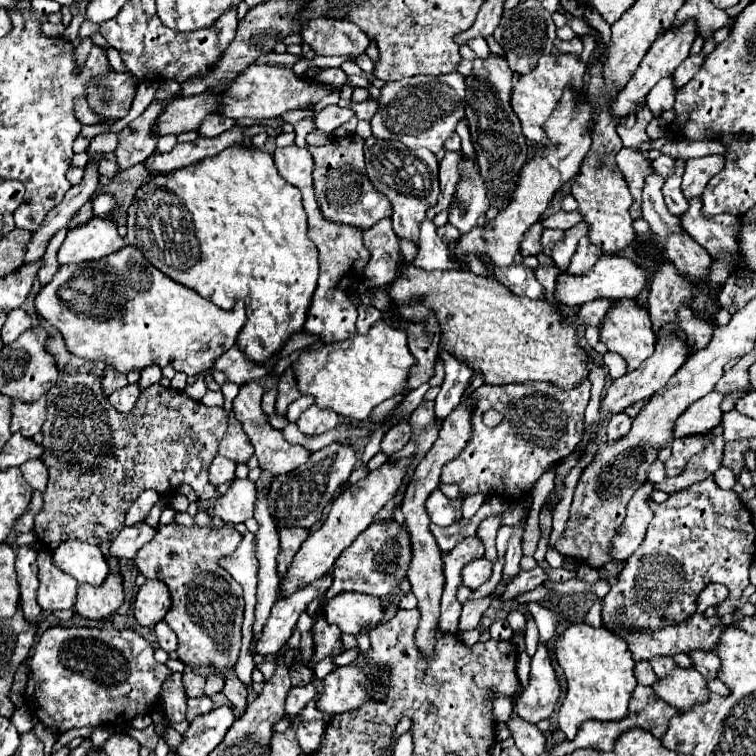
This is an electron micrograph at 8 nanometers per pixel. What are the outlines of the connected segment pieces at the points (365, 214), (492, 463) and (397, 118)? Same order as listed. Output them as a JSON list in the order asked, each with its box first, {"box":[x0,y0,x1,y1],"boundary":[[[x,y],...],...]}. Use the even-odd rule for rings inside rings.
[{"box":[309,135,391,229],"boundary":[[[349,135],[333,139],[329,145],[323,147],[309,147],[309,153],[313,155],[315,161],[315,173],[313,173],[315,195],[323,215],[341,225],[355,225],[361,229],[369,229],[383,217],[391,215],[391,203],[369,183],[365,171],[363,145],[365,139],[361,139],[359,135]]]},{"box":[441,379,591,501],"boundary":[[[583,379],[573,389],[561,389],[555,387],[553,383],[481,385],[477,389],[477,395],[481,395],[481,403],[477,403],[477,411],[473,411],[473,439],[469,441],[467,453],[463,451],[457,459],[445,463],[441,483],[455,483],[463,495],[489,493],[503,497],[505,501],[521,501],[547,469],[555,467],[559,459],[565,459],[575,451],[585,429],[583,411],[589,403],[589,391],[591,391],[589,379]],[[489,409],[495,409],[503,415],[503,421],[491,429],[481,421],[483,413]]]},{"box":[371,73,465,153],"boundary":[[[459,73],[453,75],[441,75],[437,79],[433,79],[431,75],[415,75],[409,79],[401,79],[401,81],[391,81],[381,89],[381,111],[377,111],[375,119],[371,119],[371,131],[373,137],[377,139],[397,139],[401,143],[405,143],[407,147],[425,147],[433,153],[443,149],[443,143],[447,141],[447,137],[451,137],[455,133],[457,123],[465,117],[465,77]]]}]

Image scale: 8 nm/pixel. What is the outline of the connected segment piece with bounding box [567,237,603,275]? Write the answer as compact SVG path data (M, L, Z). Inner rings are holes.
M587 237L581 239L579 247L577 247L577 251L575 251L575 255L573 255L571 263L569 263L567 273L571 273L571 275L585 275L585 273L589 273L589 269L593 267L593 263L599 259L601 253L603 251L599 247L595 247Z

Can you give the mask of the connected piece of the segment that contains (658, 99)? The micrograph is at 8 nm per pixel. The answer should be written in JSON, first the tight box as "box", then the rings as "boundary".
{"box":[647,77,677,115],"boundary":[[[665,77],[661,79],[647,95],[647,105],[649,109],[653,111],[653,115],[661,115],[663,111],[667,109],[673,109],[673,103],[675,103],[675,93],[677,93],[677,87],[673,83],[673,77]]]}

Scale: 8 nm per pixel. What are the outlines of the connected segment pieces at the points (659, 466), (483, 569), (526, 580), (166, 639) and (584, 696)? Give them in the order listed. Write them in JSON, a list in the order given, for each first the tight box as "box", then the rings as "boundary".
[{"box":[649,461,667,483],"boundary":[[[655,461],[653,467],[649,469],[649,481],[653,483],[661,483],[663,479],[667,479],[667,473],[665,473],[665,465],[661,461]]]},{"box":[463,557,493,591],"boundary":[[[485,557],[483,559],[473,559],[463,569],[463,585],[469,587],[469,589],[473,589],[473,591],[479,589],[485,581],[489,581],[491,567],[493,567],[493,563],[487,561]]]},{"box":[499,567,545,603],"boundary":[[[535,567],[533,571],[521,571],[521,575],[517,575],[515,579],[511,579],[507,583],[505,593],[499,597],[503,603],[509,603],[513,599],[517,599],[521,593],[527,593],[531,589],[535,589],[537,585],[541,585],[545,581],[545,571],[541,567]]]},{"box":[155,621,177,653],"boundary":[[[159,621],[155,625],[155,635],[157,635],[157,643],[161,649],[165,649],[167,653],[177,649],[177,635],[173,633],[173,629],[169,629],[169,625],[165,621]]]},{"box":[555,623,637,739],"boundary":[[[587,623],[571,625],[555,641],[555,657],[565,671],[567,685],[569,685],[567,695],[565,695],[561,709],[557,713],[559,727],[567,735],[567,739],[575,739],[579,725],[585,721],[593,721],[593,719],[595,721],[617,721],[617,719],[625,719],[629,715],[629,699],[631,699],[631,693],[637,685],[635,675],[633,675],[635,661],[631,657],[631,651],[627,649],[627,643],[621,637],[617,637],[613,631],[609,631],[605,627],[597,629],[597,627],[591,627]]]}]

